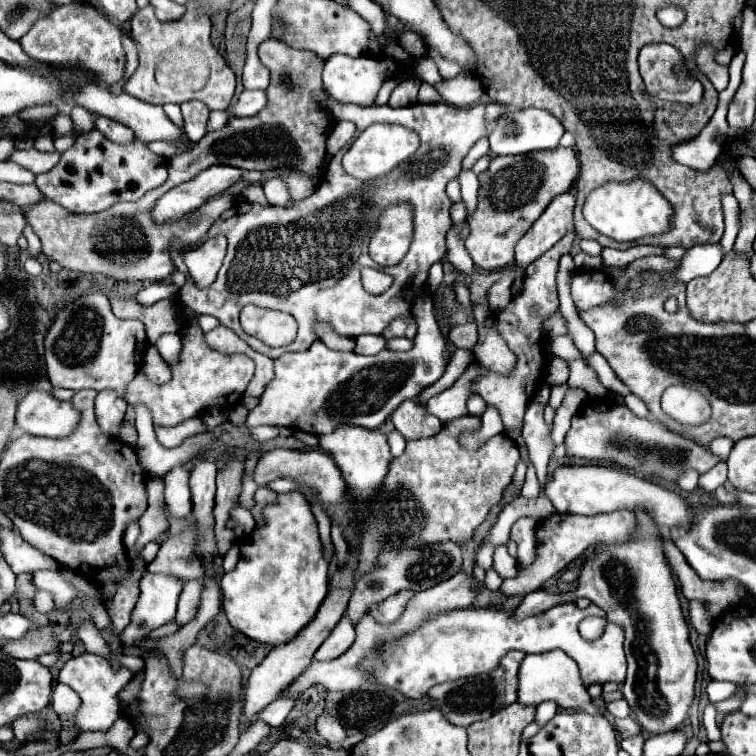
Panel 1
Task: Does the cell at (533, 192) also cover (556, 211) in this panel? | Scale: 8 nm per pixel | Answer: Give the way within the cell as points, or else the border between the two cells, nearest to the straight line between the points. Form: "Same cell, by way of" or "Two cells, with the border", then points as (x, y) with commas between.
Two cells, with the border (514, 264), (515, 247), (518, 241), (538, 220), (540, 215), (544, 213), (554, 197), (573, 191)

